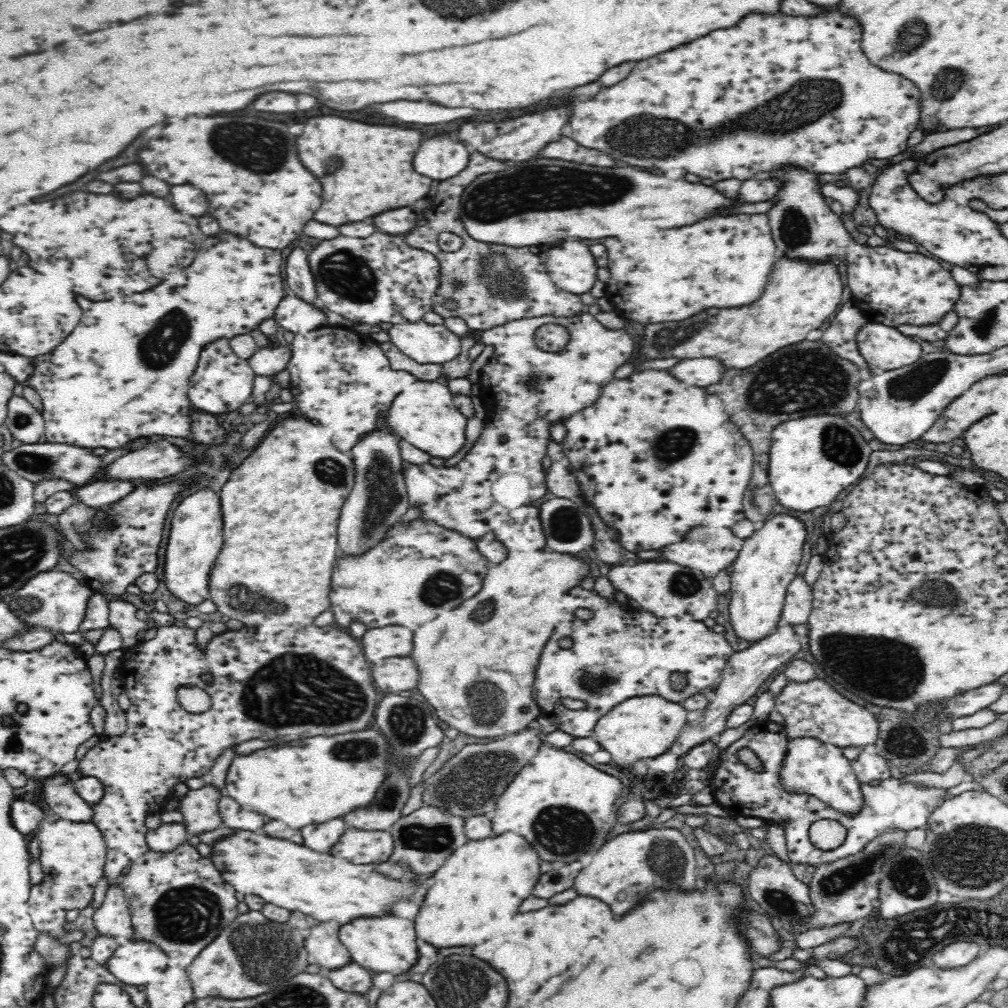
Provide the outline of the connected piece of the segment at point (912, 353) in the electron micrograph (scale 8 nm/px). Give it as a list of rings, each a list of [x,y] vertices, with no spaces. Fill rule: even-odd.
[[[866,320],[855,339],[858,353],[877,371],[915,364],[923,354],[920,344],[892,325]]]

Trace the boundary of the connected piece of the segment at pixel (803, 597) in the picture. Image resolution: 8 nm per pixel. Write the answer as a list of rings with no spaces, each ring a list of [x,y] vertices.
[[[797,574],[787,586],[780,618],[781,623],[790,624],[792,628],[798,624],[806,624],[811,613],[811,602],[811,585],[804,580],[802,575]]]

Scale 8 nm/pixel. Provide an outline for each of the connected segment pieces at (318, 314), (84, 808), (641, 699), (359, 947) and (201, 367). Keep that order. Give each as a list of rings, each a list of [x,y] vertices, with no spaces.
[[[286,295],[275,308],[274,320],[288,332],[305,333],[326,326],[324,313],[296,295]]]
[[[55,774],[39,781],[42,786],[40,798],[46,800],[53,817],[75,821],[90,821],[89,805],[76,791],[68,774]]]
[[[636,696],[636,700],[624,700],[612,712],[608,712],[608,716],[600,718],[595,739],[614,756],[614,764],[628,766],[634,760],[655,758],[666,752],[687,723],[686,713],[683,705],[664,700],[662,696]]]
[[[386,916],[384,919],[356,920],[340,928],[340,940],[350,951],[354,963],[358,963],[371,973],[409,975],[420,960],[420,949],[415,923],[404,917]]]
[[[218,337],[202,347],[199,364],[190,380],[189,401],[192,407],[212,415],[233,412],[246,402],[251,402],[255,378],[248,360],[232,351],[228,337]]]

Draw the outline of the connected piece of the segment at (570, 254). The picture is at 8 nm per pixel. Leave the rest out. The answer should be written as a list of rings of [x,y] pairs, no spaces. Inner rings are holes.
[[[566,242],[548,252],[545,269],[561,291],[580,295],[594,286],[598,266],[588,248],[584,242]]]

